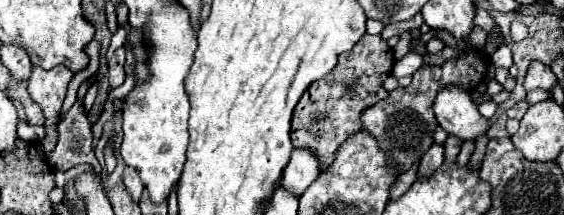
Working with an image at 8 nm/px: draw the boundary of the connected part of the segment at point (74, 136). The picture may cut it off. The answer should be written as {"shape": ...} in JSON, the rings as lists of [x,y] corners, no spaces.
{"shape":[[[76,100],[58,124],[58,144],[52,156],[48,156],[48,164],[52,170],[68,170],[76,164],[89,164],[96,172],[102,171],[92,150],[92,128],[82,100]]]}

